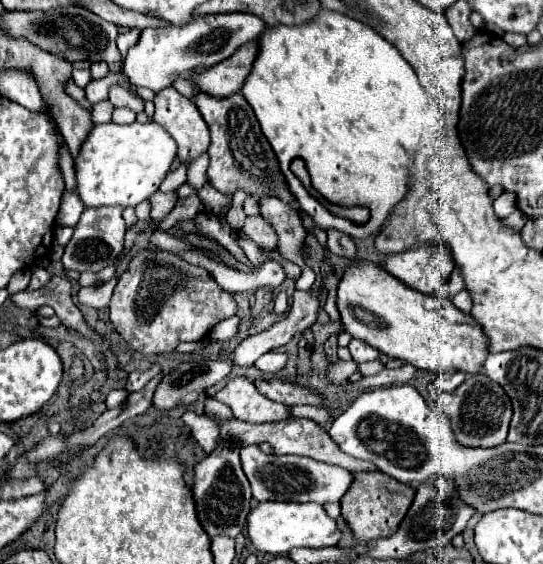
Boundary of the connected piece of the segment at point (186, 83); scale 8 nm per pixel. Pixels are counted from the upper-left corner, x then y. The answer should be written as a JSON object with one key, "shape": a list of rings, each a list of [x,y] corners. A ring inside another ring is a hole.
{"shape":[[[177,80],[173,86],[187,98],[193,98],[193,94],[197,92],[197,84],[193,80]]]}

